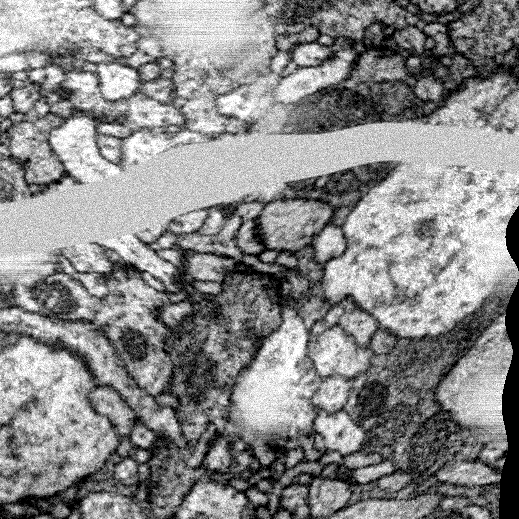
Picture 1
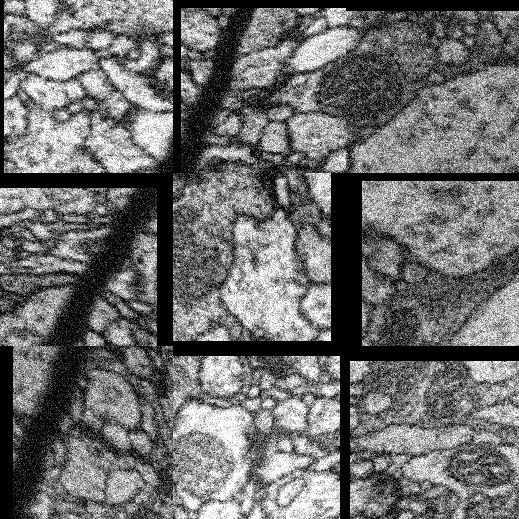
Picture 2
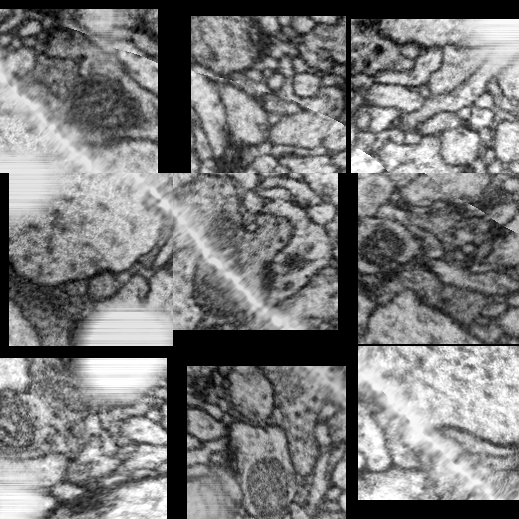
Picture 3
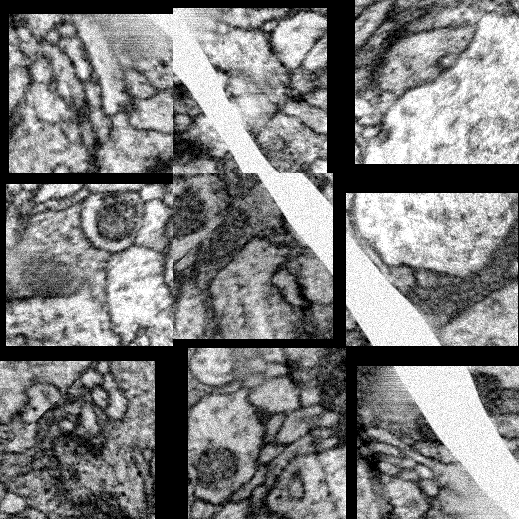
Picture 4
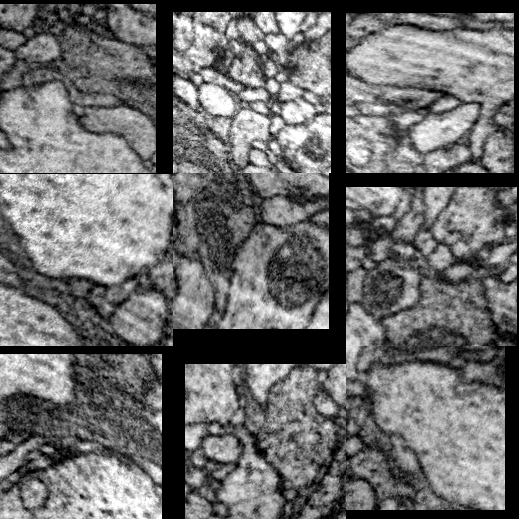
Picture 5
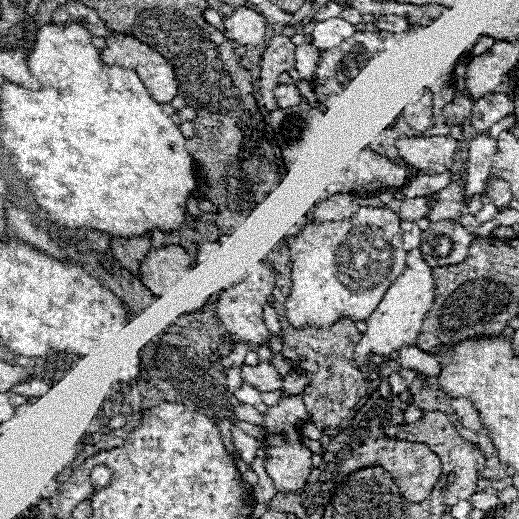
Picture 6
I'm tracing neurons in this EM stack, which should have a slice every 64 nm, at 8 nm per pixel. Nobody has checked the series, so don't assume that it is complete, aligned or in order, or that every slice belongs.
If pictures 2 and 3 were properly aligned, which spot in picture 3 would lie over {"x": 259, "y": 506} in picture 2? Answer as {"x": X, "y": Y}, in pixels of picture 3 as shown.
{"x": 228, "y": 516}

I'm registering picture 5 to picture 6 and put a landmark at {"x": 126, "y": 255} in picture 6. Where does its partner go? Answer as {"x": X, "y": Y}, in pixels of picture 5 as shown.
{"x": 103, "y": 304}

